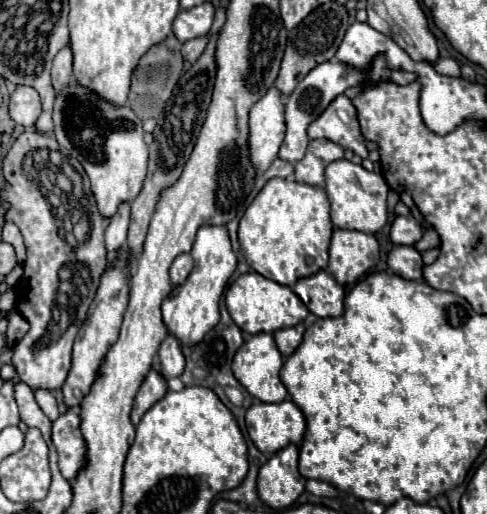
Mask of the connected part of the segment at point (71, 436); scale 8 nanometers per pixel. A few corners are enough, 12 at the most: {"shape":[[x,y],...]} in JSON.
{"shape":[[79,406],[53,422],[59,470],[73,480],[85,464]]}

